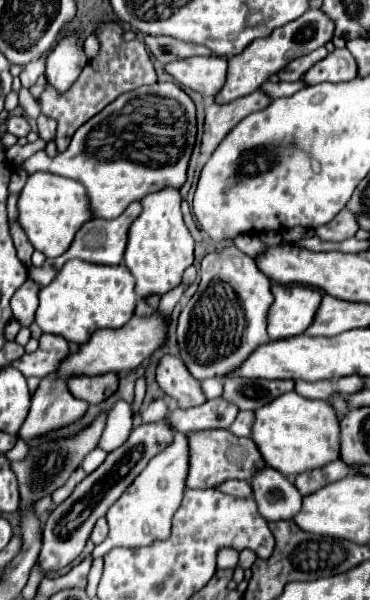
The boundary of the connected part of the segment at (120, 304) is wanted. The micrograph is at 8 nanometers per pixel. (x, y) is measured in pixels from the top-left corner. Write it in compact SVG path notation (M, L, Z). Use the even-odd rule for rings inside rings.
M67 261L55 279L39 289L39 307L35 323L43 333L61 335L63 339L83 345L97 329L119 329L135 311L135 277L123 263L95 265L87 261Z

